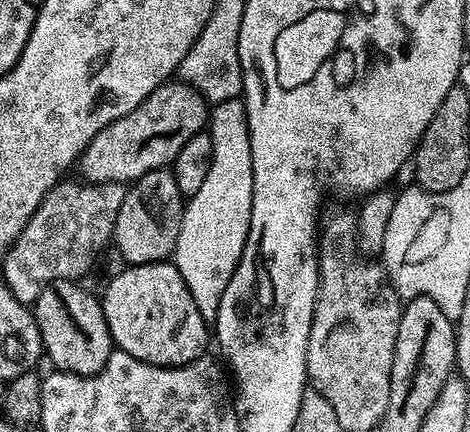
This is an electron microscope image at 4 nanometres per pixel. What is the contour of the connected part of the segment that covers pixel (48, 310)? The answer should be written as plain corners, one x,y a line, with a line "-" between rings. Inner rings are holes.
56,279
51,281
46,285
43,290
39,293
39,297
31,305
31,310
33,313
33,320
37,322
37,328
41,334
41,346
43,348
44,354
49,355
49,359
54,364
52,365
56,370
59,371
68,371
71,375
98,375
100,371
107,365
107,361
111,357
111,353
115,350
115,344
111,333
107,329
107,317
103,317
103,309
101,308
101,300
96,294
92,295
85,287
80,287
82,284
80,282
74,281
72,279

